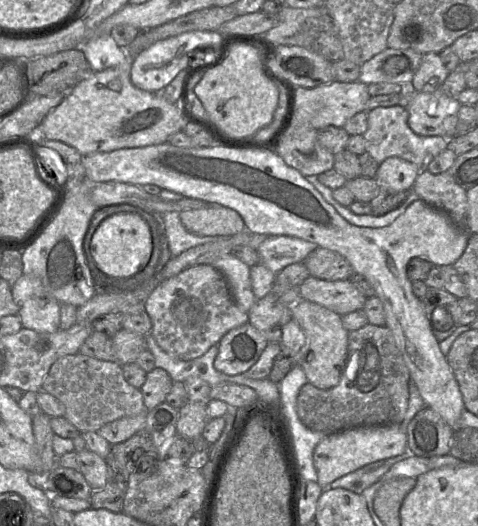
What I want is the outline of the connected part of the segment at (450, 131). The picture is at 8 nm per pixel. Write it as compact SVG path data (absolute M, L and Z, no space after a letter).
M443 90L414 92L407 106L408 124L419 135L451 139L456 136L461 106L457 98L447 95Z

